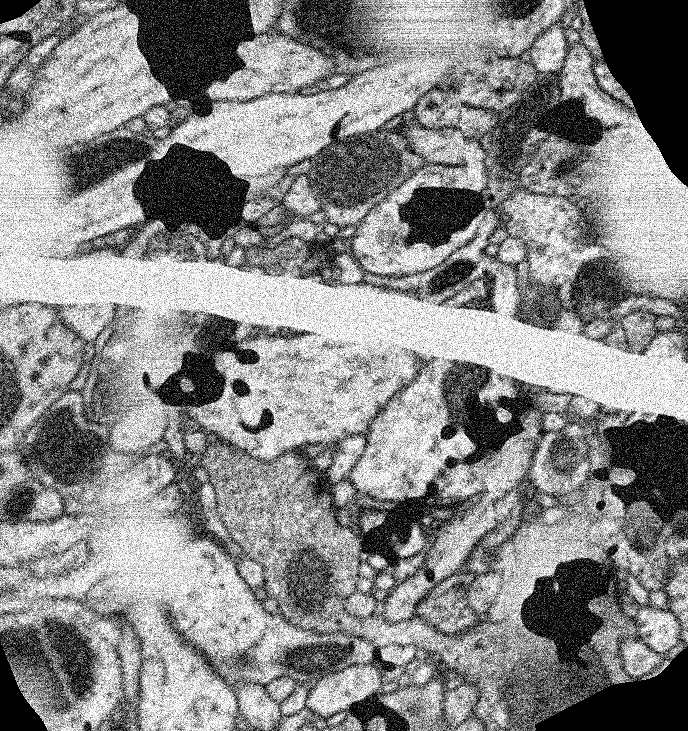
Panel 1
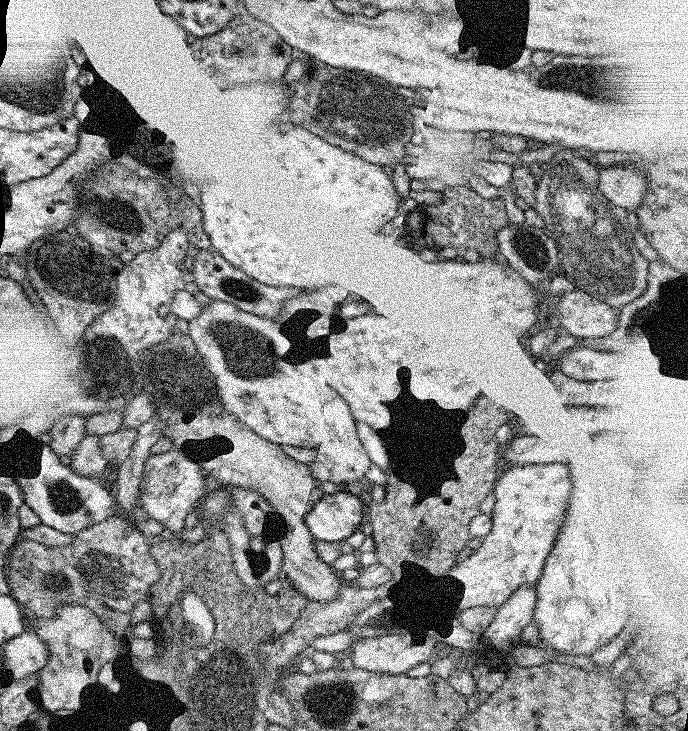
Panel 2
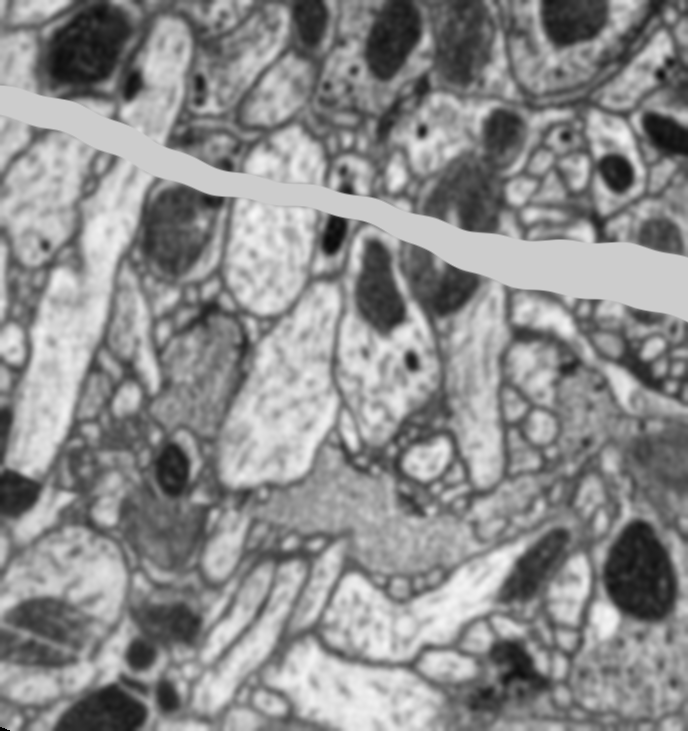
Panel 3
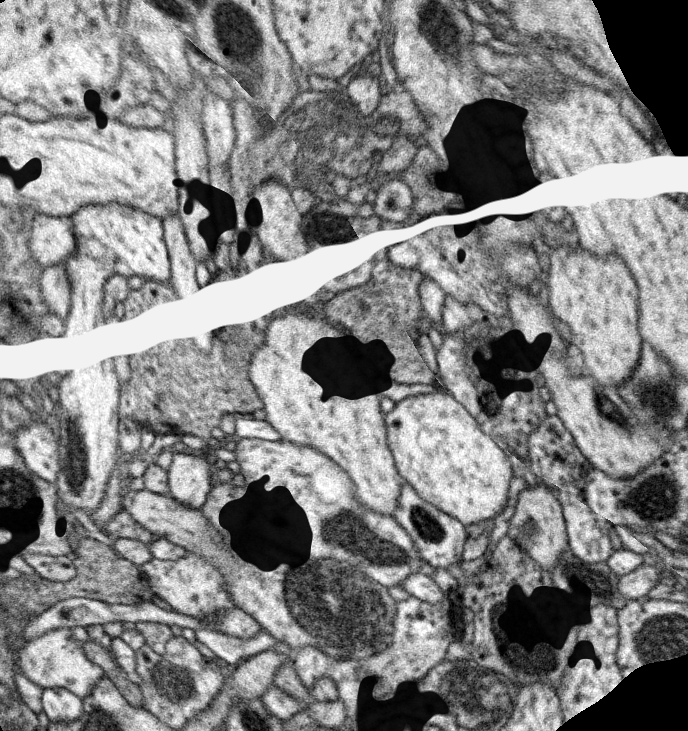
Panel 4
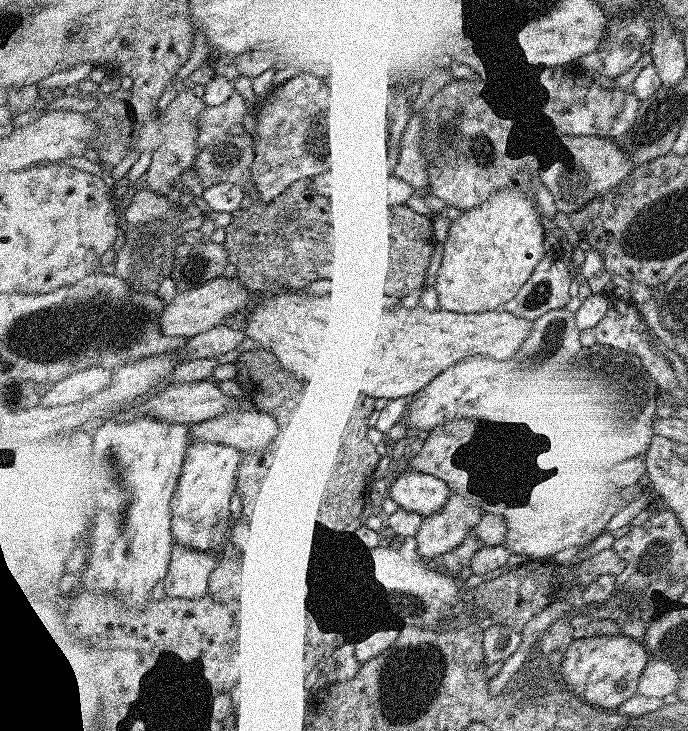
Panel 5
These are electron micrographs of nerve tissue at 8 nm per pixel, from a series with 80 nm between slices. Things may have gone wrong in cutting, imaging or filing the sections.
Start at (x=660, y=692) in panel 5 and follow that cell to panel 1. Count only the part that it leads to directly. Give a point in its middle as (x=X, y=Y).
(x=659, y=628)

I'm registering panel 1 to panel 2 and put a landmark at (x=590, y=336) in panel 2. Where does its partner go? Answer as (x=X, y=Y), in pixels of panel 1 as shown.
(x=142, y=448)

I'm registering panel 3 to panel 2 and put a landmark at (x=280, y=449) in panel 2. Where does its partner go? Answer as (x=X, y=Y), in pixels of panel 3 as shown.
(x=446, y=389)

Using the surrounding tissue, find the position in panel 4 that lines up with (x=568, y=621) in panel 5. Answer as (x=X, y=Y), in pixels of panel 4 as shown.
(x=96, y=617)

